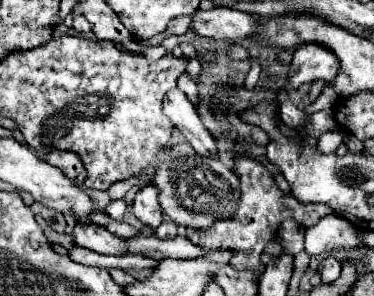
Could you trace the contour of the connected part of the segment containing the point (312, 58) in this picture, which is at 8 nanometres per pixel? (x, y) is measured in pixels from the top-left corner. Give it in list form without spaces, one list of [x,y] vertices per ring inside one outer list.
[[[302,43],[292,59],[292,71],[290,71],[290,83],[292,87],[298,87],[306,81],[322,79],[326,83],[334,81],[338,75],[340,63],[338,57],[324,45],[308,45]]]

